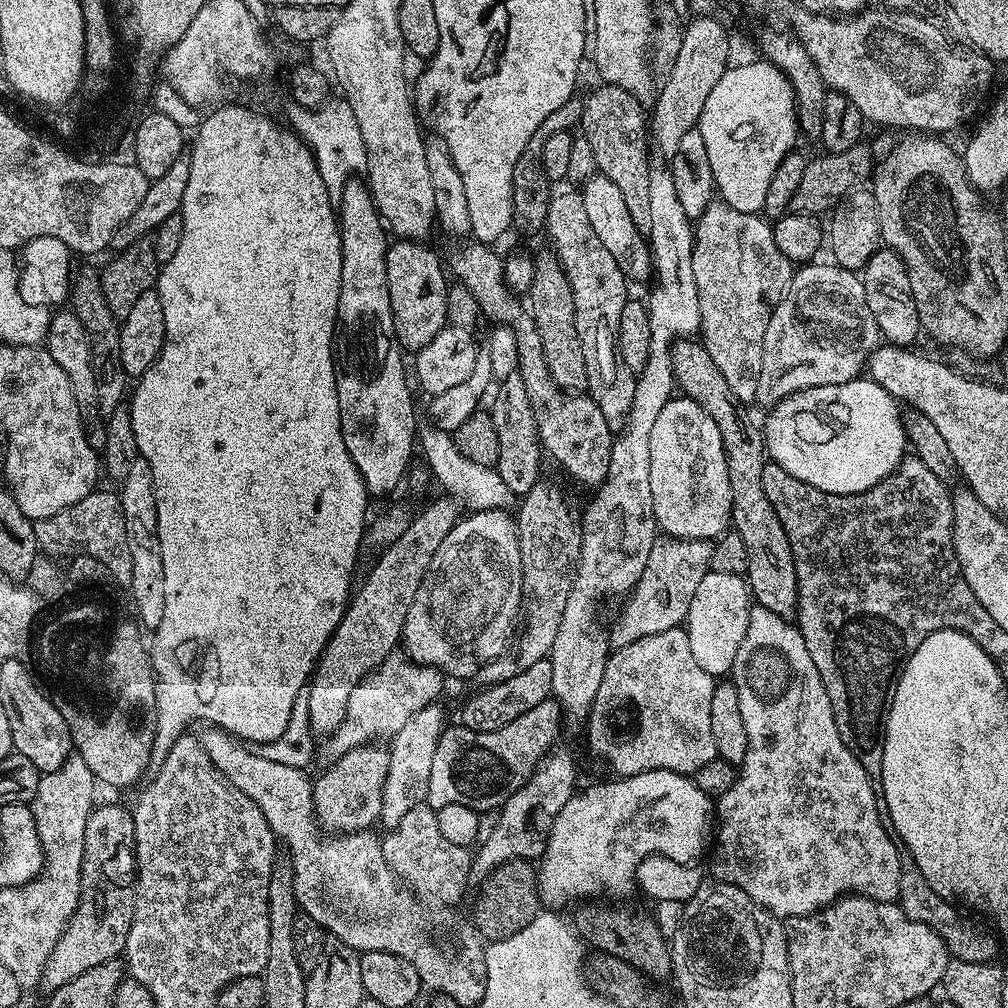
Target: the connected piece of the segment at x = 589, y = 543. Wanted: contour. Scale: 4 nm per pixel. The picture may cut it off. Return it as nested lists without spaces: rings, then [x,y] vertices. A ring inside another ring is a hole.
[[[667,167],[652,168],[650,174],[650,226],[646,230],[646,239],[650,245],[652,253],[652,271],[654,273],[654,281],[656,285],[652,288],[652,293],[646,296],[648,305],[648,313],[650,314],[650,358],[646,360],[646,366],[636,376],[636,389],[634,390],[634,402],[630,402],[630,414],[626,418],[623,428],[615,433],[612,441],[612,453],[610,454],[610,470],[604,483],[595,489],[592,501],[588,504],[588,509],[583,509],[580,525],[582,526],[582,550],[580,551],[580,561],[576,564],[576,574],[572,577],[572,589],[570,590],[570,598],[566,598],[566,610],[562,616],[562,626],[558,626],[558,638],[554,638],[554,646],[552,647],[551,662],[554,670],[554,678],[552,679],[552,696],[562,705],[562,712],[565,717],[572,716],[572,720],[576,724],[583,725],[588,719],[588,709],[592,707],[592,699],[596,696],[598,686],[602,686],[602,674],[606,670],[606,662],[610,655],[610,632],[607,627],[603,628],[599,624],[600,608],[596,603],[603,596],[612,596],[615,592],[627,594],[635,588],[636,583],[640,580],[642,570],[646,566],[646,558],[650,558],[650,550],[656,545],[658,539],[658,525],[654,518],[654,498],[650,498],[650,430],[654,430],[654,421],[658,418],[658,414],[662,414],[662,406],[666,406],[668,401],[673,399],[674,389],[676,388],[676,378],[672,369],[672,345],[681,338],[692,338],[699,333],[700,330],[700,311],[698,310],[698,286],[694,286],[694,270],[692,269],[692,241],[694,239],[694,222],[686,214],[686,210],[682,208],[680,199],[678,199],[677,187],[674,186],[674,178],[671,171]]]

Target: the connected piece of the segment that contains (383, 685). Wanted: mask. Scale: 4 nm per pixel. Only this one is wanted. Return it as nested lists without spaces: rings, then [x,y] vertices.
[[[393,654],[380,667],[368,675],[354,688],[350,694],[350,706],[346,708],[346,718],[338,730],[331,732],[319,749],[319,759],[324,759],[325,765],[332,765],[344,754],[373,742],[391,738],[426,706],[437,703],[441,698],[440,691],[444,688],[445,673],[439,668],[431,668],[429,664],[417,664],[404,654]]]

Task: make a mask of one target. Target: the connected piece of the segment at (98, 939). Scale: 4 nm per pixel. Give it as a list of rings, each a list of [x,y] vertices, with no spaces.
[[[120,804],[93,807],[86,818],[86,842],[82,846],[82,878],[78,906],[46,958],[39,991],[57,992],[70,978],[78,978],[93,966],[117,959],[126,946],[134,922],[136,901],[136,839],[131,811]]]

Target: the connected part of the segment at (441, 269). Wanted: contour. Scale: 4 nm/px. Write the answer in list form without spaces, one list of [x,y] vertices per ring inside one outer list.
[[[397,239],[389,243],[386,254],[386,286],[390,290],[390,310],[396,340],[401,349],[408,351],[409,348],[412,354],[419,352],[426,342],[430,342],[430,338],[434,338],[434,334],[441,332],[448,324],[446,294],[450,280],[441,257],[439,260],[435,250],[428,246],[419,240]]]

